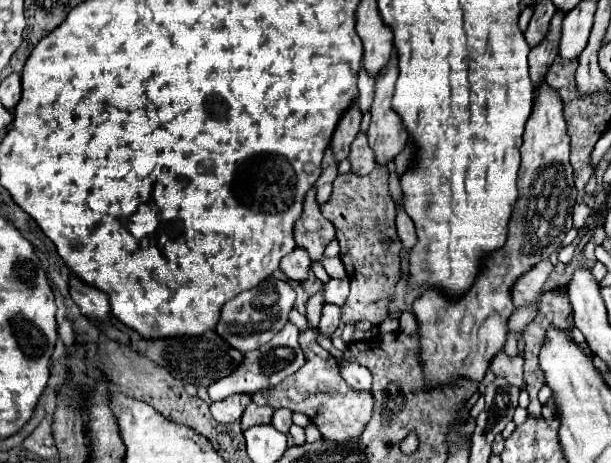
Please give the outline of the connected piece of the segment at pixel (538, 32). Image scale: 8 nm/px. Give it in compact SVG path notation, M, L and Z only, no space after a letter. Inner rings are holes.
M542 3L540 7L536 7L528 31L524 33L526 41L530 47L536 47L546 35L548 35L548 27L550 27L550 19L552 19L554 11L552 11L552 3Z

